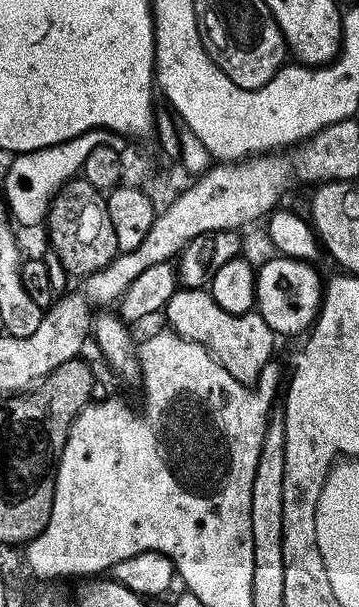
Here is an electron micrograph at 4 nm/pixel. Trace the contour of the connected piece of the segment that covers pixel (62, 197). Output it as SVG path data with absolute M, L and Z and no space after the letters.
M81 177L68 178L55 192L55 198L51 200L45 216L46 227L47 239L60 265L71 275L89 276L109 266L120 254L117 236L113 233L113 221L109 221L104 192L93 189L93 185Z

